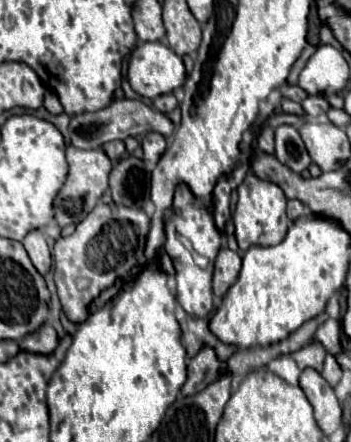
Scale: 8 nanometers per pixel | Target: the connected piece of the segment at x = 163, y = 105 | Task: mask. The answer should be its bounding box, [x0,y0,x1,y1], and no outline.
[153,93,177,113]

